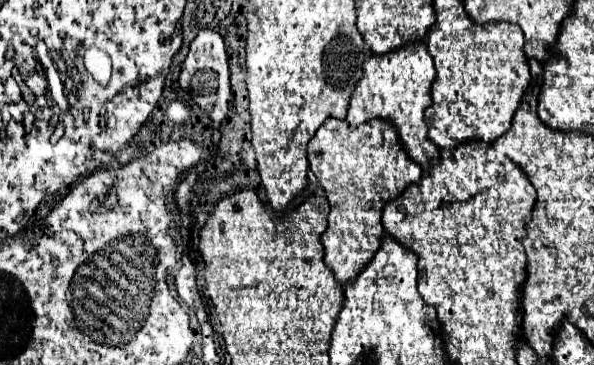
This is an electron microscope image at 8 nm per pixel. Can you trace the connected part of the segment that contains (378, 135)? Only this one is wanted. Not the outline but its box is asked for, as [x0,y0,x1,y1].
[308,119,422,287]

